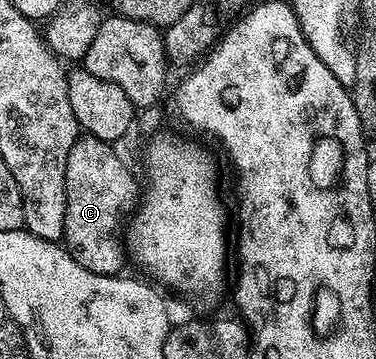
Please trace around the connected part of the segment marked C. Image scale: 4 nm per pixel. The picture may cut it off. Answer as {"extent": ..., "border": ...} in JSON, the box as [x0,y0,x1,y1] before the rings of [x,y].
{"extent":[63,135,139,277],"border":[[[88,135],[78,136],[77,142],[71,147],[65,172],[67,211],[63,245],[75,260],[87,267],[87,271],[116,277],[124,270],[121,268],[125,261],[127,265],[123,222],[138,208],[139,185],[137,189],[132,171],[113,149],[116,148],[110,142]]]}

